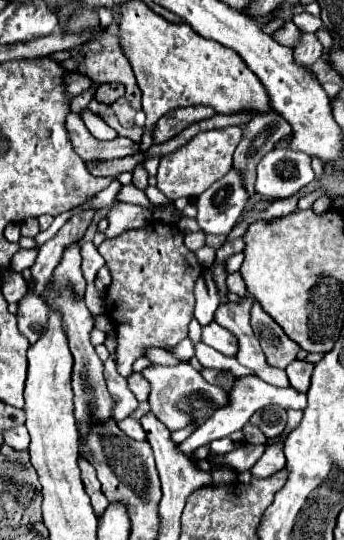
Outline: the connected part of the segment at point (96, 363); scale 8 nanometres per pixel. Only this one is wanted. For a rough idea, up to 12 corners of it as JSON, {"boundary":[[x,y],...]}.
{"boundary":[[66,290],[62,312],[74,356],[74,416],[108,420],[112,398],[90,342],[92,314]]}

